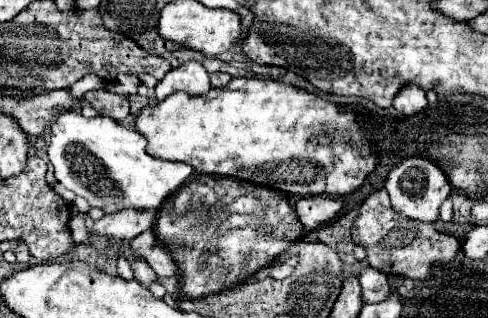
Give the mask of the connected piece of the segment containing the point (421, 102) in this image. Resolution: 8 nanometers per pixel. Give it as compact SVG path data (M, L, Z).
M411 83L401 87L401 91L393 99L393 107L403 115L415 115L419 111L425 111L427 105L429 103L425 91L421 91L421 87L413 87Z

